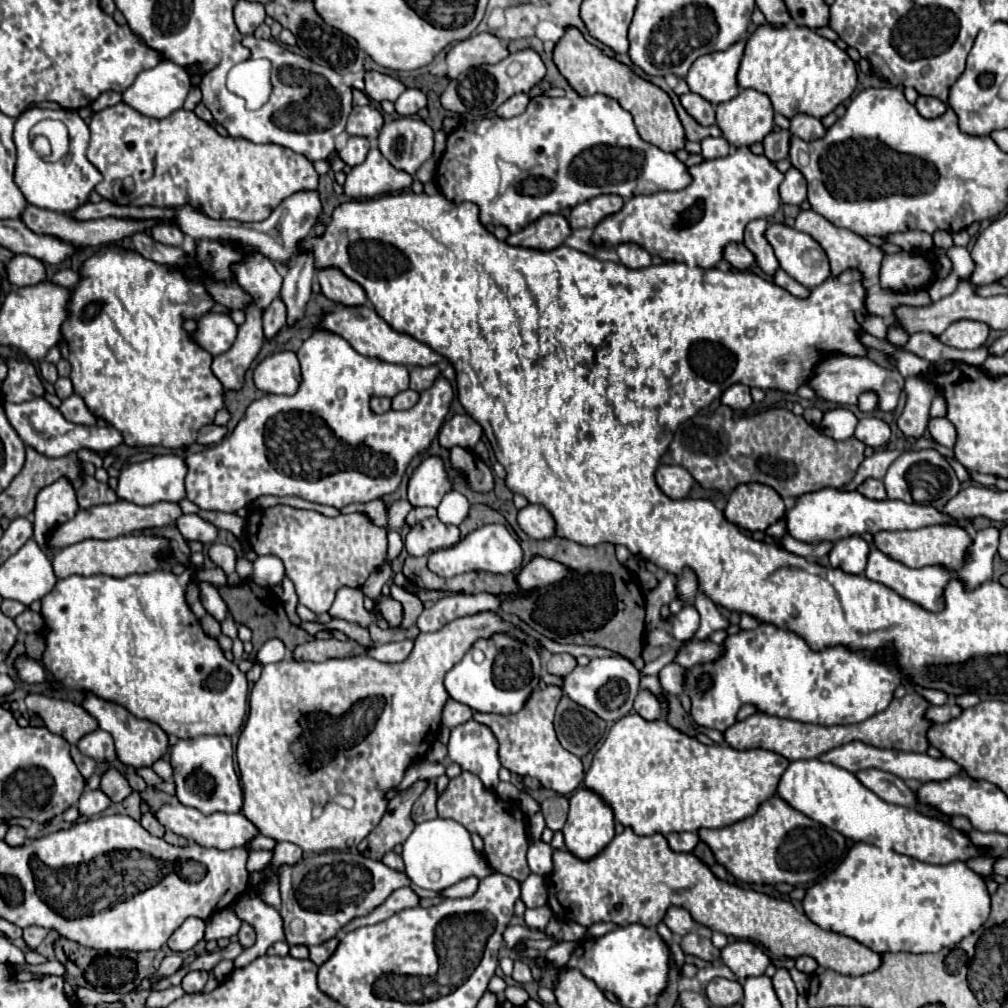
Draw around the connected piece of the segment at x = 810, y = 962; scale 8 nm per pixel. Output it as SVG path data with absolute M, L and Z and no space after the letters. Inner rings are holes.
M807 955L797 957L795 959L795 969L801 971L801 973L805 973L805 975L811 975L817 969L817 961L813 957L807 957Z

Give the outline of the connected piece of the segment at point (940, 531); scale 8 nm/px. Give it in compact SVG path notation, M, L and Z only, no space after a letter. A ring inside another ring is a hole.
M931 525L915 531L879 531L873 535L873 545L907 567L945 565L949 569L959 569L963 565L965 549L969 547L969 533L955 525Z

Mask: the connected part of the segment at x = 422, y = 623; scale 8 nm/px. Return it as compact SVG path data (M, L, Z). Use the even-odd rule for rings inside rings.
M479 593L477 597L465 597L465 595L441 597L433 607L423 609L415 625L421 631L437 631L445 623L451 623L465 615L475 615L481 611L497 611L497 597L489 593Z

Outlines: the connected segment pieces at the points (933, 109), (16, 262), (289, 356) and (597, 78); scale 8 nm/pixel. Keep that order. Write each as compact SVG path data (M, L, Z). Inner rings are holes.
M919 97L915 107L917 107L919 115L923 115L925 119L935 119L935 117L943 115L947 109L947 105L943 101L937 101L935 97Z
M15 255L7 265L7 279L11 285L25 287L25 285L37 285L45 279L45 267L41 261L29 255Z
M281 351L267 357L253 371L255 385L265 393L293 395L301 383L301 369L297 355L291 351Z
M577 29L565 31L563 39L555 45L553 59L555 59L555 65L561 71L561 75L569 81L569 85L581 97L603 93L603 95L615 99L625 111L629 111L633 115L639 135L647 143L653 143L655 147L669 151L669 153L675 153L685 147L685 131L683 131L683 125L673 109L669 95L665 91L661 91L657 85L637 77L629 67L603 55L595 45L587 43Z

